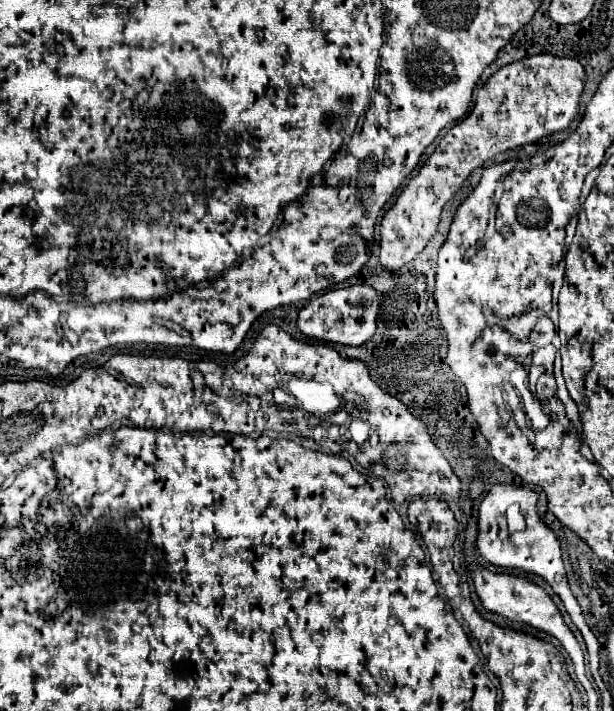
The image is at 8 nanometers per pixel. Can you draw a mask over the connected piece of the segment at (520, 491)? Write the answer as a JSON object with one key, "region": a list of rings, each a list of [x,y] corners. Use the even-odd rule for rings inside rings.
{"region":[[[493,485],[491,491],[485,495],[485,499],[479,505],[477,527],[479,527],[477,529],[477,551],[479,551],[479,555],[485,561],[489,561],[491,565],[505,567],[505,569],[519,569],[519,571],[543,577],[551,585],[551,589],[561,597],[561,601],[563,601],[563,605],[567,609],[571,621],[581,631],[587,647],[597,647],[597,645],[591,645],[591,643],[595,643],[595,637],[593,637],[591,629],[585,623],[585,617],[583,617],[583,613],[579,609],[577,599],[573,597],[573,593],[569,589],[569,583],[567,583],[567,577],[565,577],[565,569],[563,569],[563,561],[561,561],[559,539],[557,539],[557,535],[551,529],[547,529],[543,525],[543,521],[537,515],[537,493],[527,489],[527,487]],[[511,503],[519,503],[521,513],[523,513],[523,517],[527,521],[527,529],[521,531],[521,533],[513,533],[513,535],[507,533],[507,521],[505,521],[505,509]]]}

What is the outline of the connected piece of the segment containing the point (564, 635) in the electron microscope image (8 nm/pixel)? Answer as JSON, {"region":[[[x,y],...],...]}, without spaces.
{"region":[[[473,561],[471,565],[471,573],[473,573],[473,585],[475,585],[475,593],[479,595],[481,599],[481,605],[491,611],[491,613],[497,613],[513,623],[521,621],[525,625],[531,625],[539,631],[545,631],[549,633],[551,637],[555,637],[563,649],[567,651],[567,655],[571,657],[573,665],[575,665],[575,673],[579,677],[579,681],[587,679],[585,677],[585,663],[583,663],[583,651],[575,639],[575,635],[571,633],[571,629],[563,623],[563,617],[559,613],[559,609],[555,607],[555,603],[551,601],[551,597],[541,589],[537,587],[535,583],[531,583],[529,579],[525,577],[515,577],[515,575],[507,575],[507,573],[493,573],[489,569],[485,569],[483,565],[479,565],[477,561]]]}

